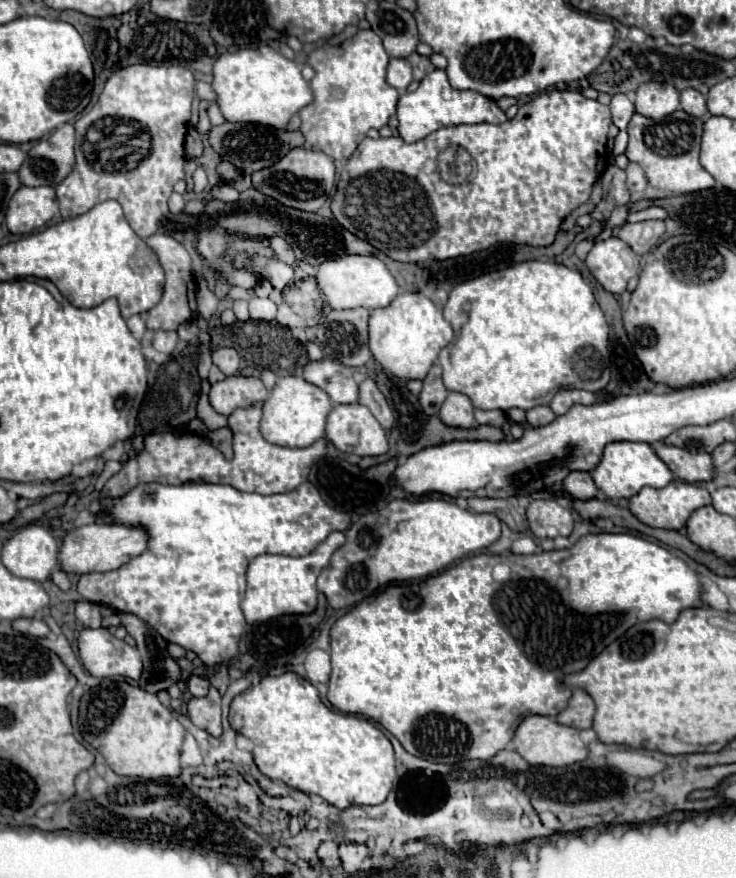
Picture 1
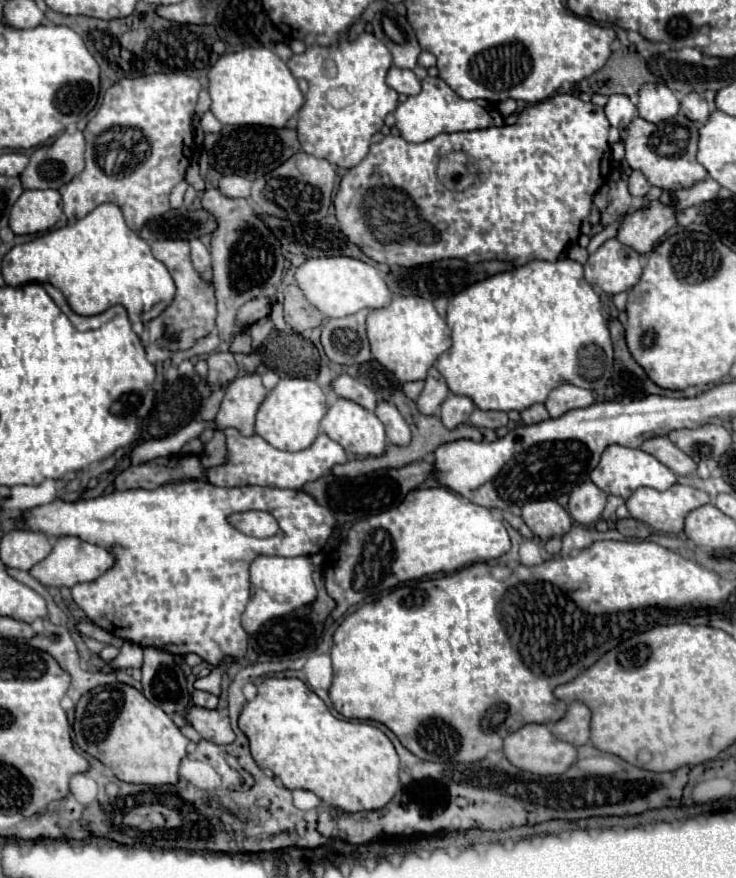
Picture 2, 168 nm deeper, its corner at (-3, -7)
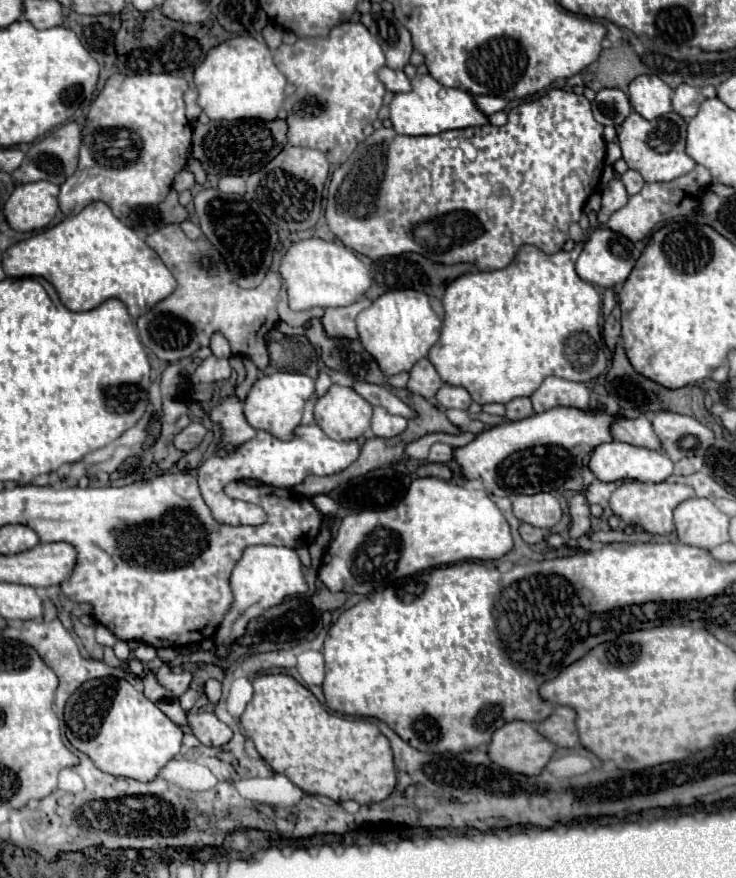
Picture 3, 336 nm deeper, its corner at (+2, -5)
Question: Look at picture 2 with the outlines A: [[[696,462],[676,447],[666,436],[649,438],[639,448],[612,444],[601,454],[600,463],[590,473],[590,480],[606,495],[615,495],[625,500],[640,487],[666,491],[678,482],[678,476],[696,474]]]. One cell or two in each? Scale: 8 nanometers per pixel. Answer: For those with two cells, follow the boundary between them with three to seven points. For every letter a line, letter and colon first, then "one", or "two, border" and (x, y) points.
A: two, border (638, 448), (652, 454), (677, 476)

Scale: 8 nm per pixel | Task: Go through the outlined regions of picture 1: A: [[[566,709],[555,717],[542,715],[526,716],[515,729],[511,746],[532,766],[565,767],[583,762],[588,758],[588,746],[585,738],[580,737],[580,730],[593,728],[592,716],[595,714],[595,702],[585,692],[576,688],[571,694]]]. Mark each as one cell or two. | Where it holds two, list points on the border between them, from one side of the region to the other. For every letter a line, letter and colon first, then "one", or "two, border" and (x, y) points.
A: two, border (554, 718), (560, 723), (576, 727), (579, 730)

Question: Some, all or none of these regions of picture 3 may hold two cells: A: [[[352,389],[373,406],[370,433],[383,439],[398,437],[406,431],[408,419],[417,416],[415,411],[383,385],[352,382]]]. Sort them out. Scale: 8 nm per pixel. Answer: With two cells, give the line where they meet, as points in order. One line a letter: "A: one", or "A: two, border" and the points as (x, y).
A: two, border (373, 407), (377, 405), (383, 406), (389, 412), (401, 415), (406, 420)

